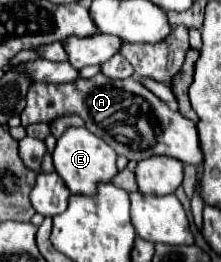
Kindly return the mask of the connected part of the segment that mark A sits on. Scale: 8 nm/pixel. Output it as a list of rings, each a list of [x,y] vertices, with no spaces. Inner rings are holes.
[[[96,74],[94,78],[76,78],[70,84],[30,84],[26,94],[26,108],[22,110],[22,126],[36,122],[52,124],[60,116],[76,114],[86,122],[86,130],[100,136],[116,154],[126,156],[128,160],[144,160],[152,154],[164,154],[182,160],[184,164],[200,166],[204,154],[200,148],[198,128],[192,120],[184,118],[180,112],[170,110],[158,96],[144,88],[134,78],[106,78]]]

